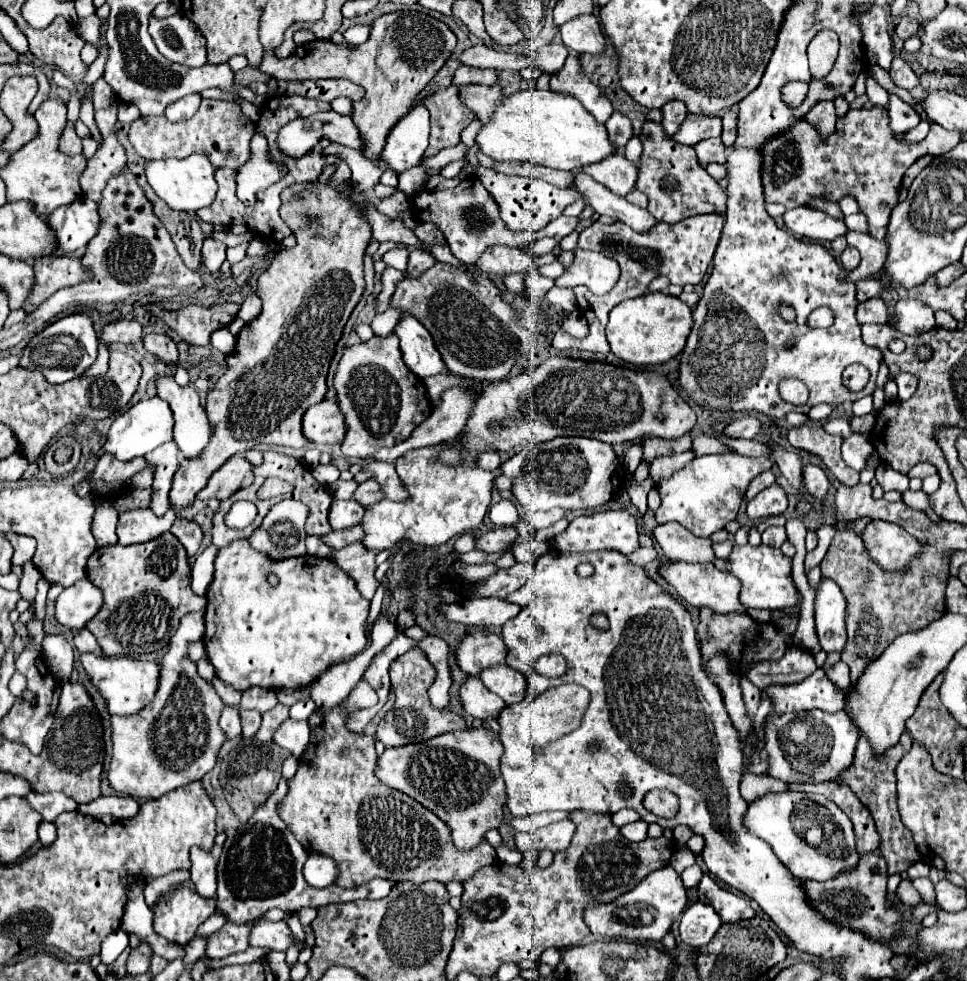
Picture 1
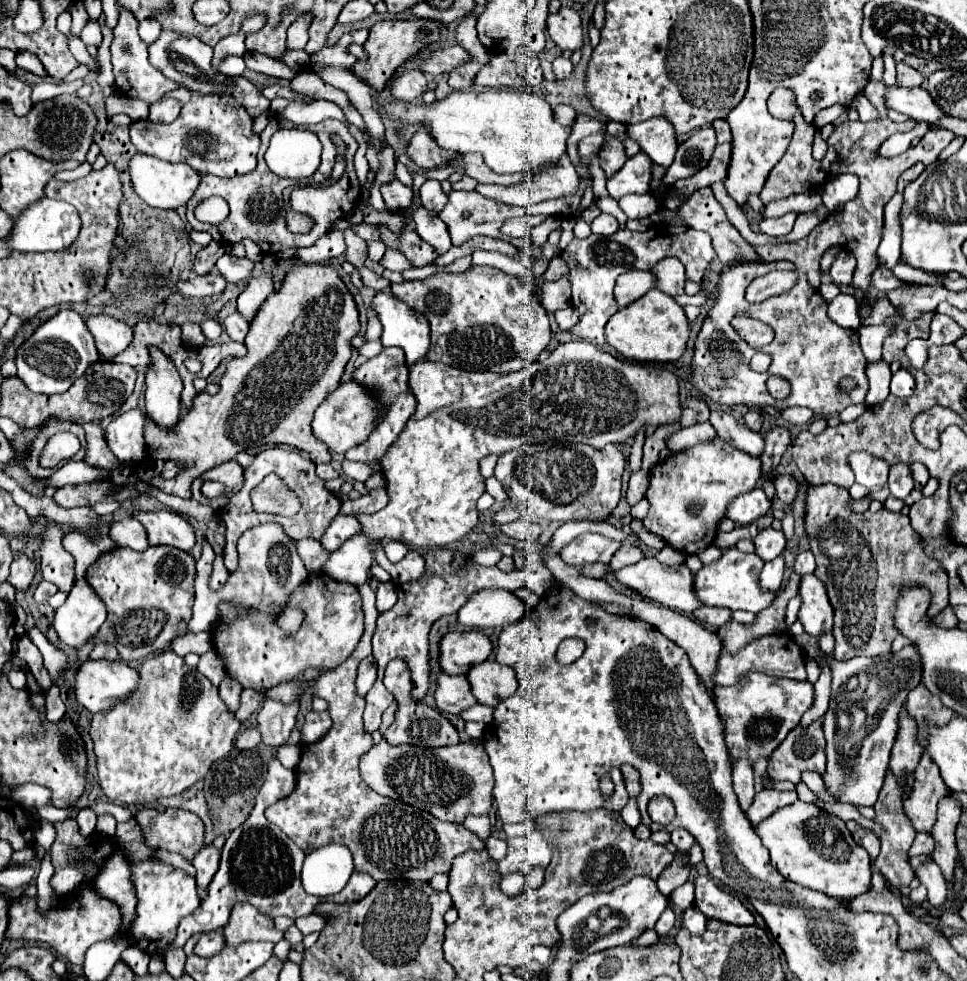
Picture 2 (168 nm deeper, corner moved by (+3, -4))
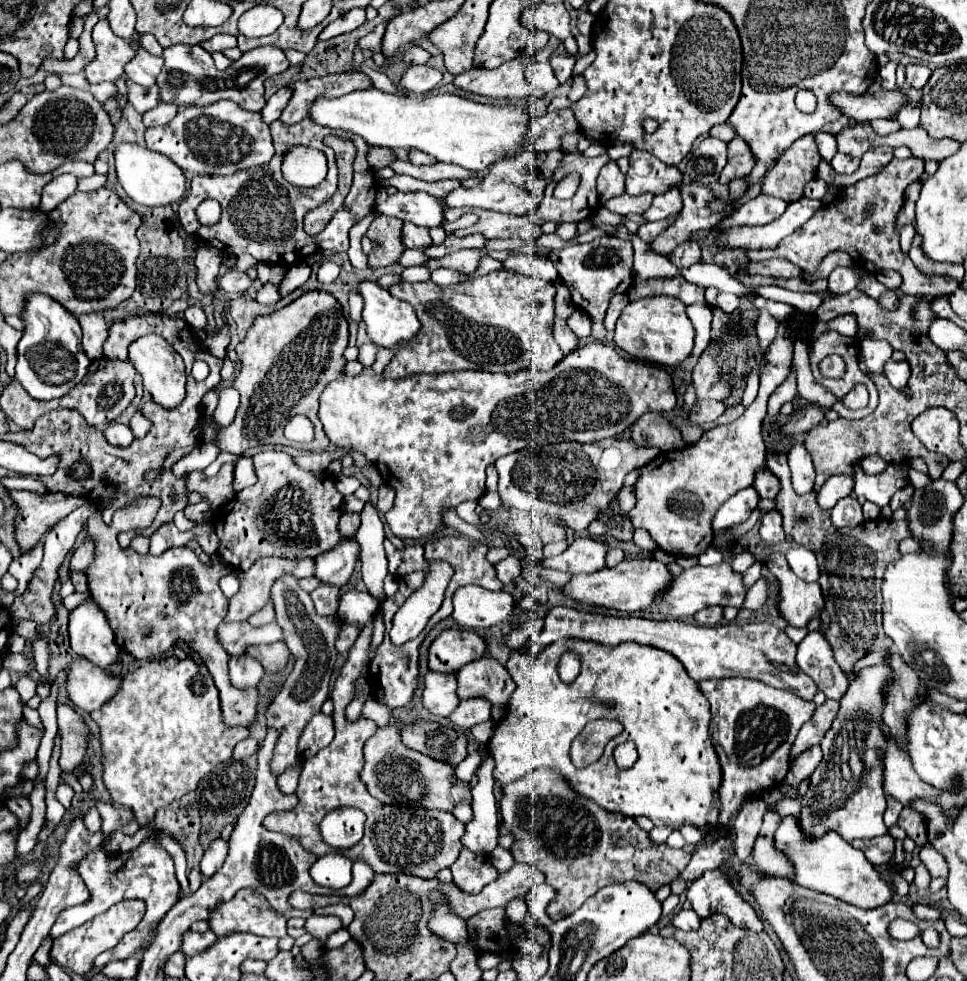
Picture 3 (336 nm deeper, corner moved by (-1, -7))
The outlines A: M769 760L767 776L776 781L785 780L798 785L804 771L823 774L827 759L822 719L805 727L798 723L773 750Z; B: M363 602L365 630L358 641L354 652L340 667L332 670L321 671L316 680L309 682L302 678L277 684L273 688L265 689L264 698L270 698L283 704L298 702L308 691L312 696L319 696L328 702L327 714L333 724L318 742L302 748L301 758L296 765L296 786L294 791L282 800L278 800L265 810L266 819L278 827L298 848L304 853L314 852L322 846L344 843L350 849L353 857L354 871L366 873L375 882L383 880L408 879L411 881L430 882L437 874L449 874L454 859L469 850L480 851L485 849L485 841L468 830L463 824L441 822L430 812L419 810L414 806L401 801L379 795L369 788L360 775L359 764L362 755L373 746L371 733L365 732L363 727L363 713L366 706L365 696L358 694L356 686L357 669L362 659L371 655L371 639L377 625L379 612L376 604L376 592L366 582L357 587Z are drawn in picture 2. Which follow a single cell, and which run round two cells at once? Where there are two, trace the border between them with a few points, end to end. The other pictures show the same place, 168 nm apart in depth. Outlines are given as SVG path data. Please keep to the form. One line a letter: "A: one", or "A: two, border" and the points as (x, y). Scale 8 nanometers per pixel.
A: one
B: one

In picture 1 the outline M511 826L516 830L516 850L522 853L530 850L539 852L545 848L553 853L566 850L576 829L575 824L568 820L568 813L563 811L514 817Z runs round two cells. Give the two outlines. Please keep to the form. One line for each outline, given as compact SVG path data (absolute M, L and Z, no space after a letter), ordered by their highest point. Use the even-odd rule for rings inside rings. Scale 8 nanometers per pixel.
M548 811L532 816L514 817L511 819L511 826L516 830L516 833L531 832L564 819L568 819L568 813L563 811Z
M564 819L536 831L515 833L516 850L522 853L530 850L539 852L545 848L553 853L566 850L575 829L575 824L571 820Z

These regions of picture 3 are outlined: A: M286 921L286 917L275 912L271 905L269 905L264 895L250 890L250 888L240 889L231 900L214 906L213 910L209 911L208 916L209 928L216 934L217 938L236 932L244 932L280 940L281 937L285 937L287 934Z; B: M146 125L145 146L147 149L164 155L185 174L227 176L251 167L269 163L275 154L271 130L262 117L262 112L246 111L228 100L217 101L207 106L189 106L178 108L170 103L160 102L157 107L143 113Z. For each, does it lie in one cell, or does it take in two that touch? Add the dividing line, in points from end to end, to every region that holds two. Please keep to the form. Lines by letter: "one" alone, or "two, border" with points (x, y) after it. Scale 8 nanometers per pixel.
A: one
B: two, border (179, 108), (165, 124), (149, 126), (147, 128)

